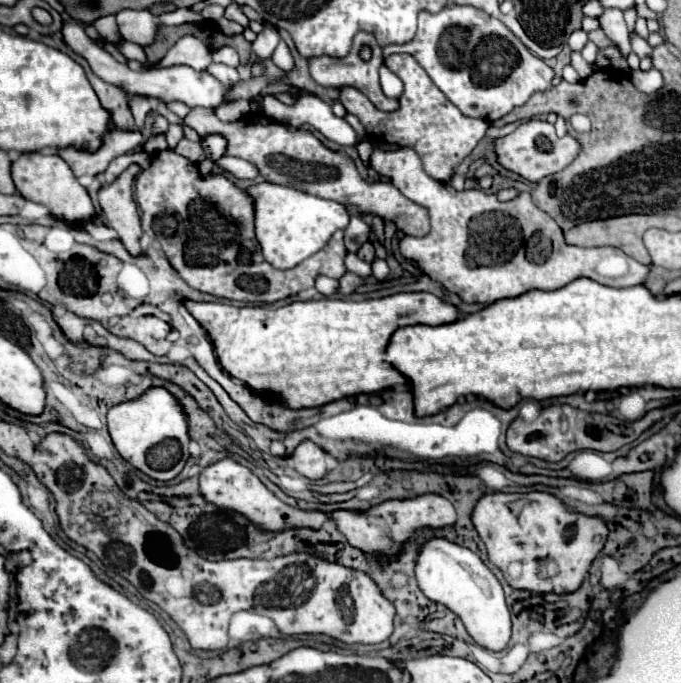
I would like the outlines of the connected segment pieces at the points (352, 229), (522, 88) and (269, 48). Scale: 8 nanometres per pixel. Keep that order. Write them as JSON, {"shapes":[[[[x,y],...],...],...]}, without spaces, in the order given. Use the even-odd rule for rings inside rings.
{"shapes":[[[[351,217],[349,227],[345,229],[345,247],[351,253],[357,253],[357,249],[369,239],[369,225],[361,217]]],[[[453,5],[453,7],[445,7],[443,11],[439,11],[435,15],[433,13],[427,13],[427,11],[419,13],[419,31],[417,31],[417,35],[415,35],[415,39],[411,43],[383,47],[383,55],[385,57],[387,55],[393,55],[393,53],[409,53],[409,55],[413,55],[415,61],[433,79],[433,83],[447,95],[447,99],[455,107],[461,109],[463,115],[467,115],[467,117],[479,117],[479,119],[485,119],[489,123],[495,121],[495,119],[499,119],[499,117],[503,117],[503,115],[507,115],[513,107],[525,105],[525,101],[533,93],[551,89],[551,79],[555,77],[555,73],[547,67],[547,63],[541,61],[539,57],[533,57],[533,55],[527,55],[531,59],[525,61],[525,67],[521,67],[521,69],[515,71],[515,35],[499,19],[493,19],[491,15],[487,15],[485,11],[475,9],[475,7]],[[485,37],[499,39],[499,57],[477,57],[477,45]]],[[[263,27],[263,31],[257,35],[257,39],[253,41],[253,53],[259,59],[269,59],[275,51],[279,43],[279,33],[273,27]]]]}

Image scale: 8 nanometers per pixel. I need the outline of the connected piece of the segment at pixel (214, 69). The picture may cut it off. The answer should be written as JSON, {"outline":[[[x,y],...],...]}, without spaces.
{"outline":[[[213,63],[213,65],[209,65],[209,67],[207,67],[207,71],[209,71],[213,77],[217,77],[219,81],[227,83],[227,85],[237,85],[237,83],[241,81],[241,79],[239,79],[237,69],[233,69],[233,67],[229,67],[229,65]]]}

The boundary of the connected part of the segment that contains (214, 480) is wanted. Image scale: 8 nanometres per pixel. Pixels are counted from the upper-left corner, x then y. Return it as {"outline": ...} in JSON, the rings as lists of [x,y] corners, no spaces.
{"outline":[[[229,457],[209,465],[199,477],[199,486],[201,494],[208,502],[221,509],[229,509],[245,515],[261,531],[287,531],[287,529],[299,529],[299,527],[321,529],[323,521],[327,519],[327,515],[321,511],[303,511],[299,507],[285,505],[247,467],[235,463]]]}

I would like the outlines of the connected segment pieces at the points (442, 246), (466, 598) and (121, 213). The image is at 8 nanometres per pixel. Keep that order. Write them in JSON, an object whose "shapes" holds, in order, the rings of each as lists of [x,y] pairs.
{"shapes":[[[[373,143],[373,147],[371,167],[379,175],[391,179],[407,199],[429,211],[431,231],[421,239],[405,235],[401,239],[401,255],[415,261],[433,281],[441,283],[447,291],[457,293],[465,303],[491,305],[499,299],[519,297],[531,289],[553,291],[579,277],[587,277],[609,287],[633,287],[641,285],[649,273],[647,265],[629,259],[629,267],[623,275],[601,275],[597,271],[599,261],[611,253],[619,253],[619,249],[583,249],[567,245],[557,223],[545,211],[539,211],[531,201],[531,195],[523,195],[523,191],[507,203],[499,203],[495,195],[487,195],[479,189],[455,191],[449,183],[431,179],[423,171],[421,159],[411,147],[381,149],[377,143]]],[[[431,539],[419,551],[415,575],[421,591],[449,607],[455,615],[461,617],[467,633],[473,641],[491,651],[503,651],[511,639],[511,611],[505,603],[505,593],[491,569],[465,547],[459,547],[445,539]]],[[[129,165],[111,185],[99,191],[99,203],[103,207],[105,225],[115,229],[125,249],[131,255],[141,255],[141,221],[137,213],[137,203],[133,199],[133,179],[140,173],[139,165]]]]}

